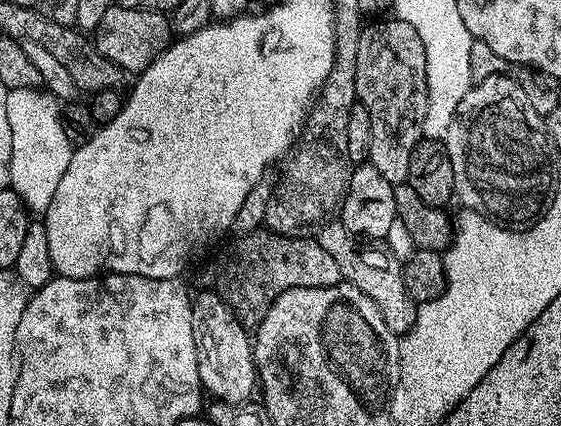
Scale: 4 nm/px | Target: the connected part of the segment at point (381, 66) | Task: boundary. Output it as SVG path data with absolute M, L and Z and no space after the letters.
M396 16L390 17L390 22L377 22L381 20L373 20L373 22L364 27L361 31L361 35L359 36L359 52L355 56L355 88L357 89L357 102L363 108L367 108L367 114L371 116L371 148L369 149L369 157L367 159L368 165L374 166L375 168L379 168L379 172L382 173L383 178L388 182L392 182L394 184L406 181L409 176L409 165L411 164L411 152L415 152L415 148L417 147L418 142L421 141L423 137L423 116L427 116L427 56L425 55L425 49L423 48L423 41L419 40L419 36L415 32L415 28L411 27L411 25L401 22Z

